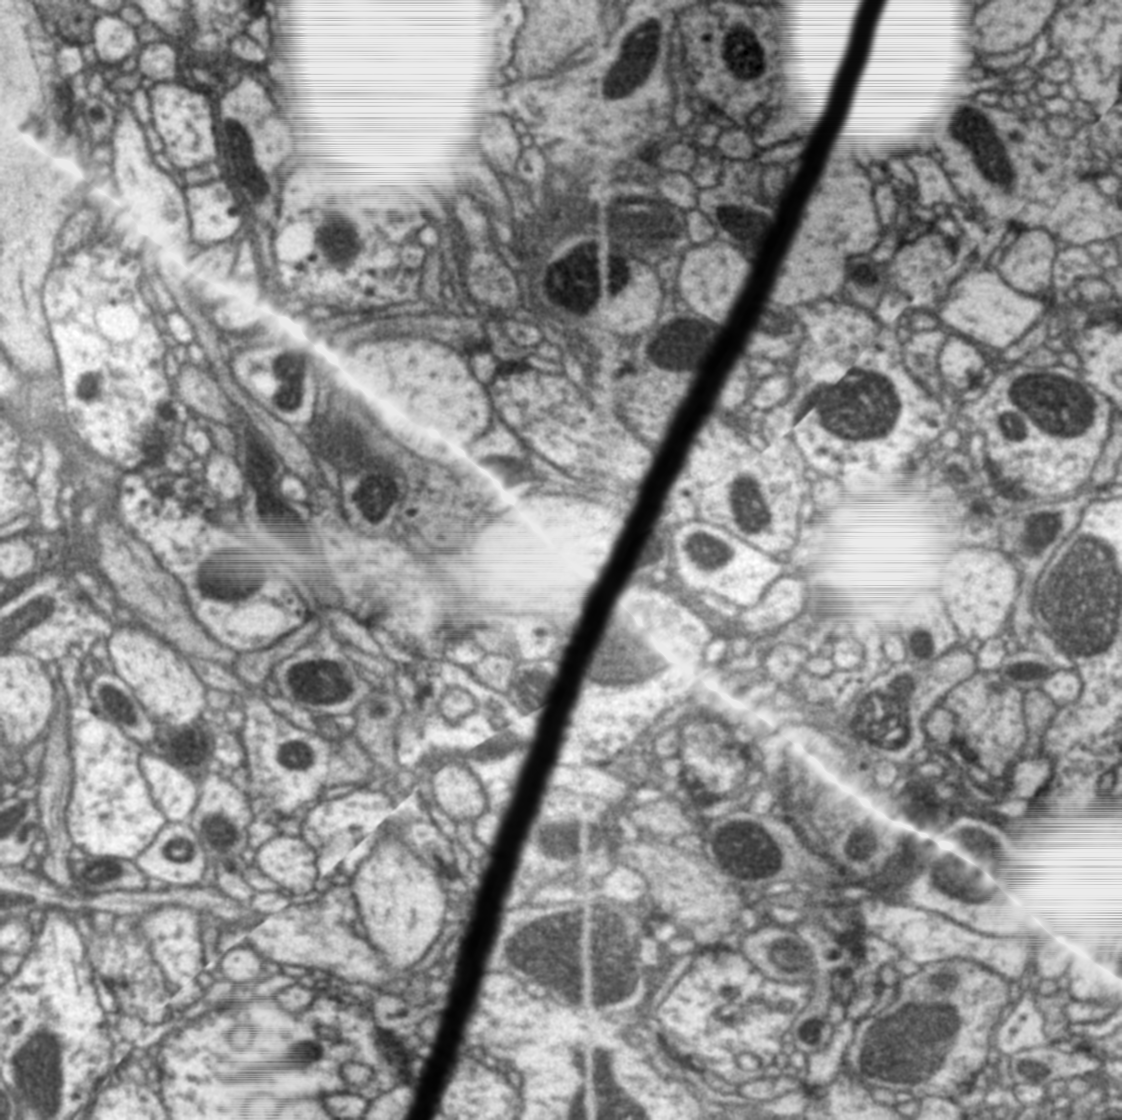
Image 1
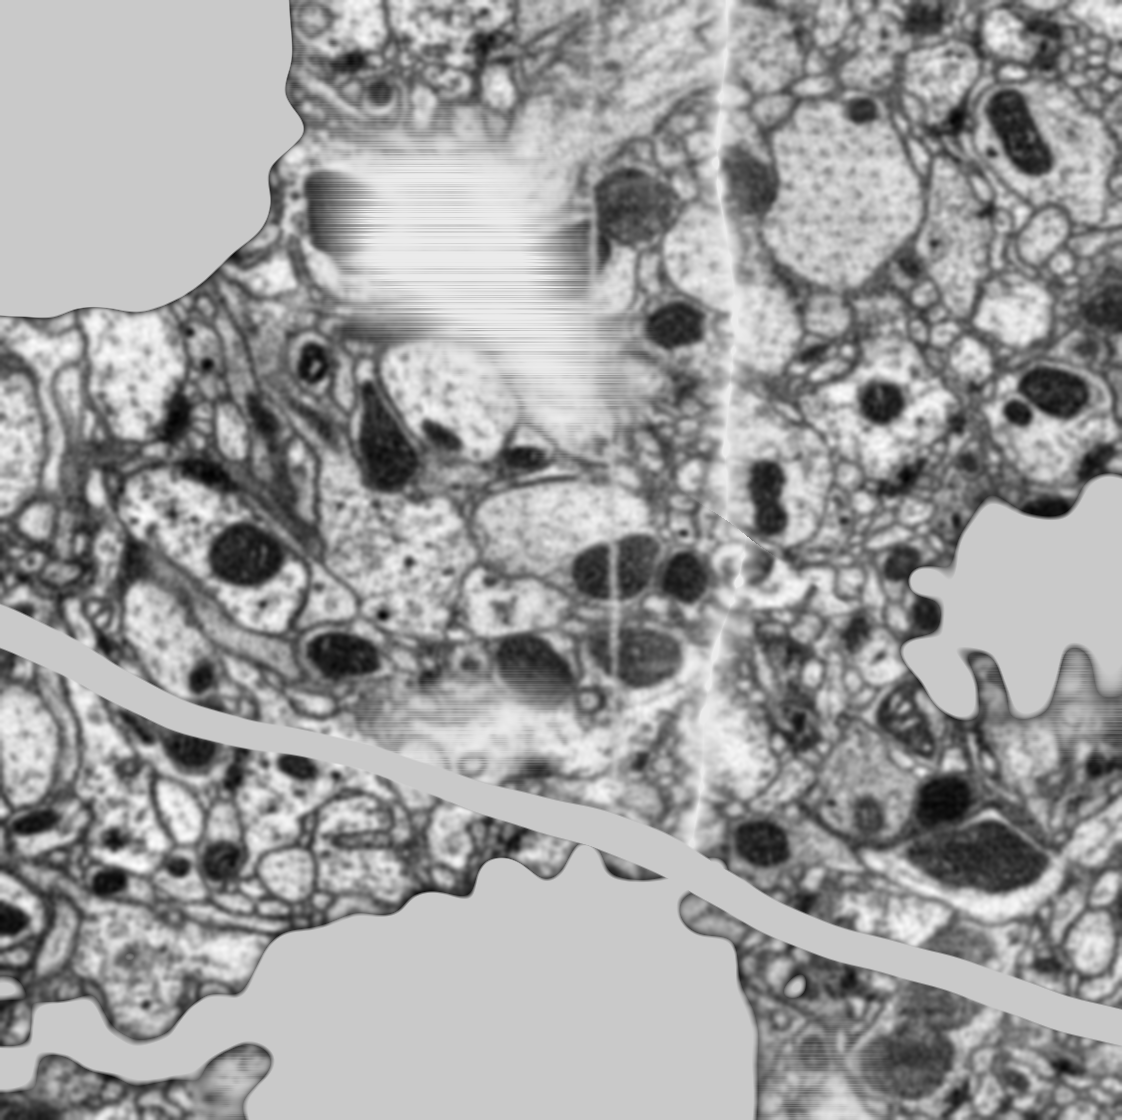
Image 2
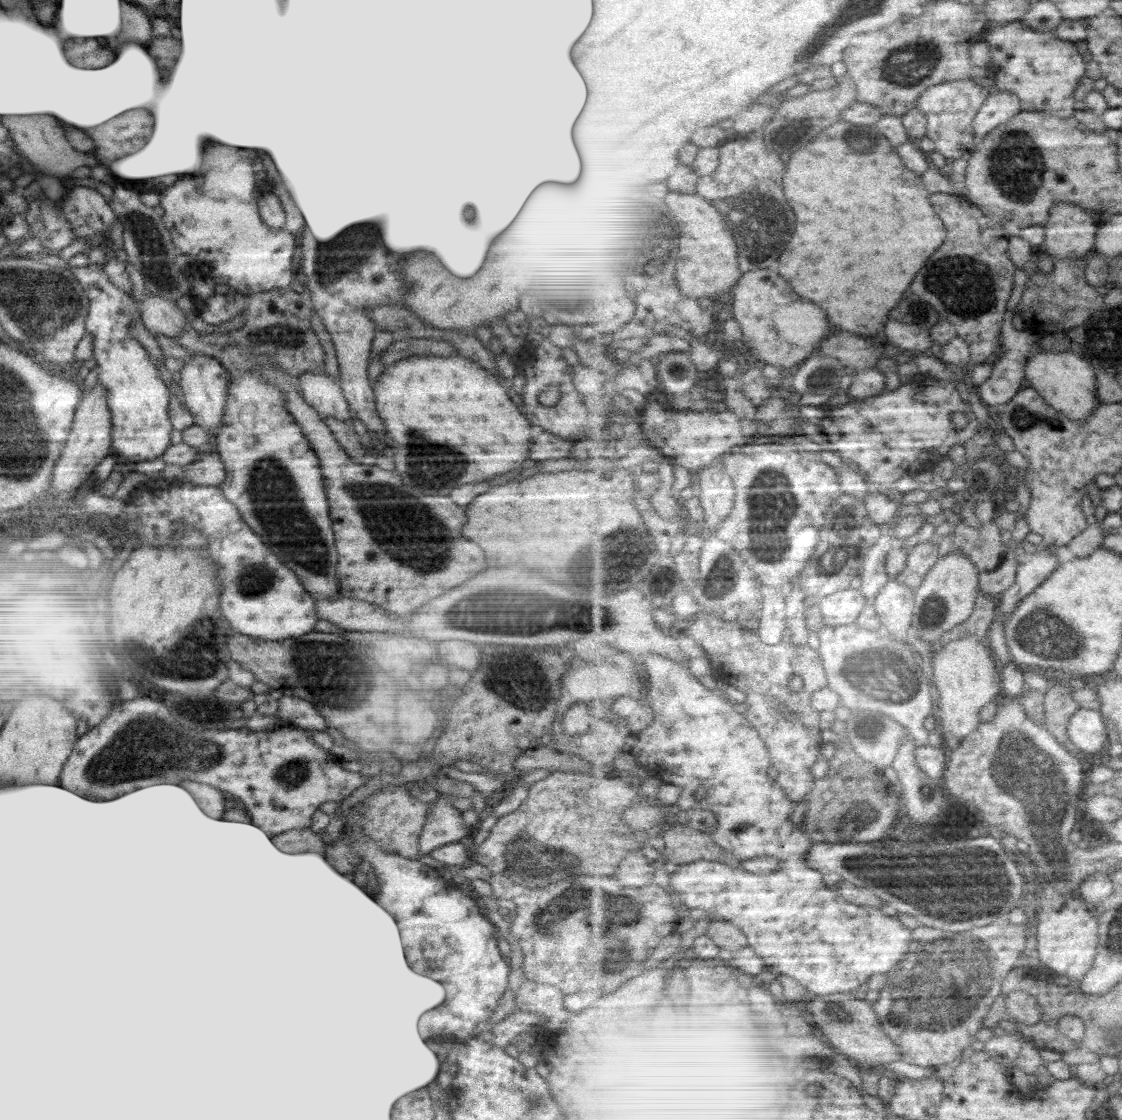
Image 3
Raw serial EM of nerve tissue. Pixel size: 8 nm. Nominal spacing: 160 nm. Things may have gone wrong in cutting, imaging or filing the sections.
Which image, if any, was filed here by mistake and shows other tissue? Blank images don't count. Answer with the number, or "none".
none

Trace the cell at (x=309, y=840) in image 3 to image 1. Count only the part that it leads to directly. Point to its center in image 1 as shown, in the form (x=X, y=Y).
(x=286, y=860)

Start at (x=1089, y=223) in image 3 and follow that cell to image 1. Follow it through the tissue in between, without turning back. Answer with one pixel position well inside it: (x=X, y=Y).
(x=1028, y=262)

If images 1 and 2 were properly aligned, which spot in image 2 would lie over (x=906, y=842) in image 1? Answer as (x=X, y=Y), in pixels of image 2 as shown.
(x=911, y=831)

